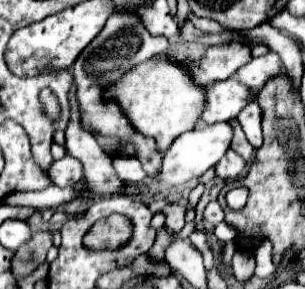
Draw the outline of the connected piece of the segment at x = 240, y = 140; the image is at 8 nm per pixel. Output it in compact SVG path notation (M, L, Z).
M235 123L235 137L233 137L231 149L233 149L237 155L241 155L245 161L249 161L249 159L253 157L253 153L255 153L253 145L247 141L247 137L245 137L243 129L241 129L237 123Z

